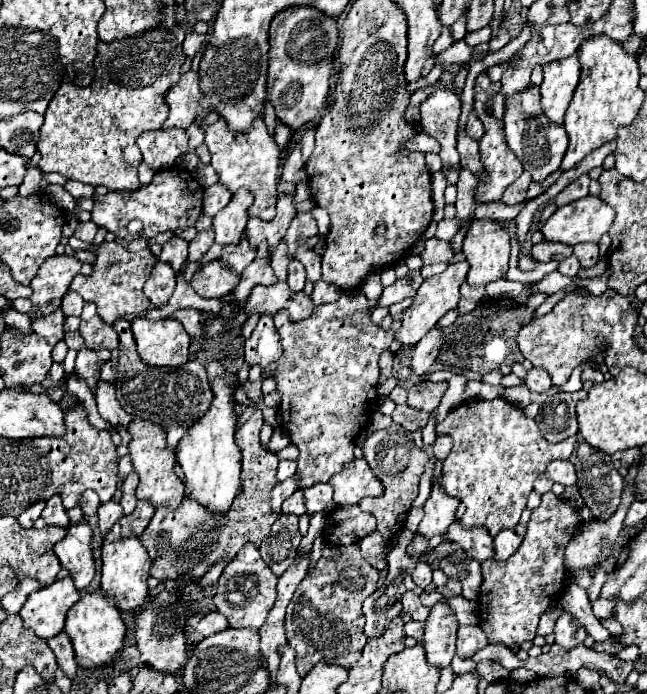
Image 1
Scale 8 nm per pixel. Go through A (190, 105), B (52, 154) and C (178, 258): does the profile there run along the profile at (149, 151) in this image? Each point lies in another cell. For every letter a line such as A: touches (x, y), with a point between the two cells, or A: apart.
A: touches (175, 127)
B: touches (139, 136)
C: apart

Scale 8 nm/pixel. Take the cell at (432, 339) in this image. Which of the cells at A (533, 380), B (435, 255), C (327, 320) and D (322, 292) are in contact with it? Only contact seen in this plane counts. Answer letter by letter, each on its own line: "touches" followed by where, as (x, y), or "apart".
A: apart
B: apart
C: apart
D: apart

